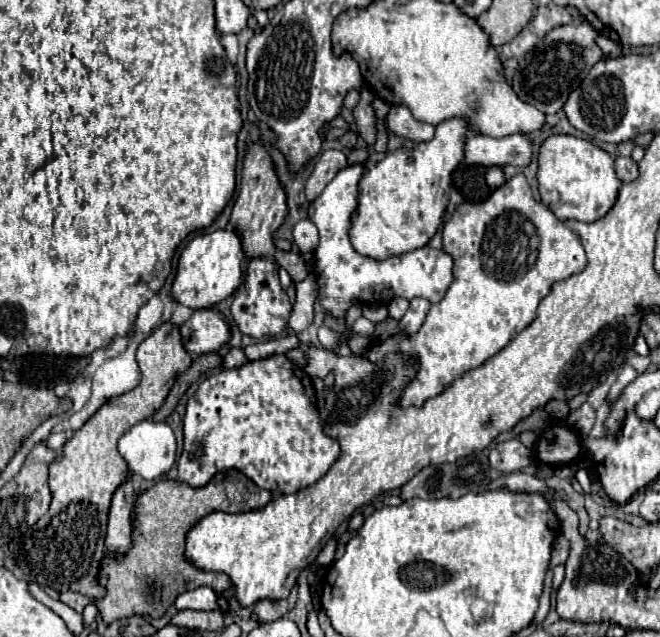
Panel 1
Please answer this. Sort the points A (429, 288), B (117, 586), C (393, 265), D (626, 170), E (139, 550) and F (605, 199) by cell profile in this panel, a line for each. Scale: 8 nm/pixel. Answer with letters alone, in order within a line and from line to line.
A C
B E
D
F

